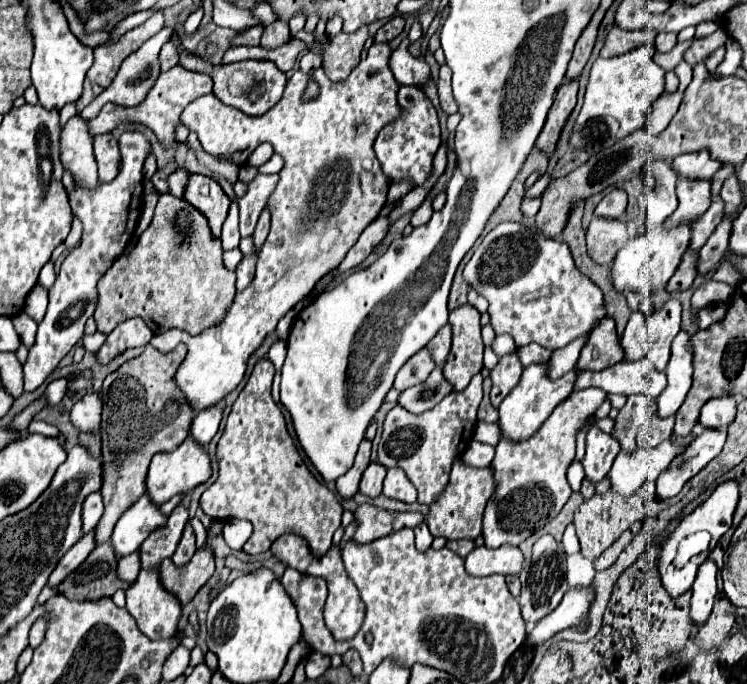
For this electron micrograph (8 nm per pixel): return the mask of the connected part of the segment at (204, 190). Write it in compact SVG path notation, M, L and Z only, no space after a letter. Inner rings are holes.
M191 174L187 190L185 190L185 200L207 218L209 228L211 228L211 236L219 238L221 226L227 218L229 204L231 204L229 198L225 196L225 192L221 190L221 186L207 176Z

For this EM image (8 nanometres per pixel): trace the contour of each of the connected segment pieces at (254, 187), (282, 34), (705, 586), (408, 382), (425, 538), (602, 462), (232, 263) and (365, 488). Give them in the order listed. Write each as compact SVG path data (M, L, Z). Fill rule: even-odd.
M257 174L247 188L247 194L239 200L239 230L241 236L251 236L251 232L255 230L257 218L261 214L261 210L267 204L267 196L275 190L279 182L279 176L267 176L267 174Z
M273 22L273 24L265 26L265 32L261 36L261 46L263 48L277 48L279 44L285 44L287 40L291 40L289 24L287 22Z
M705 560L691 588L689 618L695 626L703 626L707 622L713 608L715 594L717 594L717 568L711 560Z
M427 348L419 350L415 356L411 356L403 368L397 372L397 378L395 378L395 388L399 392L403 392L405 388L409 386L415 386L415 384L421 384L427 380L427 376L433 372L435 368L435 362L429 354Z
M422 522L414 529L415 534L415 546L419 551L424 552L431 546L434 537L431 536L426 522Z
M599 430L587 432L587 454L583 458L585 478L593 484L603 480L609 474L617 454L619 446L615 446L615 440L611 440L609 434L603 434Z
M233 248L233 250L229 250L229 252L223 252L223 266L225 266L227 270L235 270L241 258L243 258L243 254L241 254L241 250L237 250L237 248Z
M371 464L365 472L363 472L363 478L361 478L361 484L359 484L359 492L369 496L369 498L375 498L381 494L381 484L383 484L383 476L385 476L385 468L381 468L381 464Z

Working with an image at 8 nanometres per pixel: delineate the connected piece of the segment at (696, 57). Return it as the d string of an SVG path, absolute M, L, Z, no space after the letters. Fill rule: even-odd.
M715 30L711 36L707 38L695 38L689 46L689 50L685 52L685 62L689 62L691 66L703 62L713 50L717 50L719 46L723 46L727 42L727 32L725 30Z

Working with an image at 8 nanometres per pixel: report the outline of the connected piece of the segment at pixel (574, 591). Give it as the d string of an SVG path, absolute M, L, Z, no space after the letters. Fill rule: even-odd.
M583 586L583 588L571 588L561 604L547 614L543 620L539 620L533 630L527 634L527 644L543 644L545 640L553 638L557 632L563 632L567 628L585 632L589 622L587 622L587 614L589 614L589 606L595 600L595 592L593 586Z

